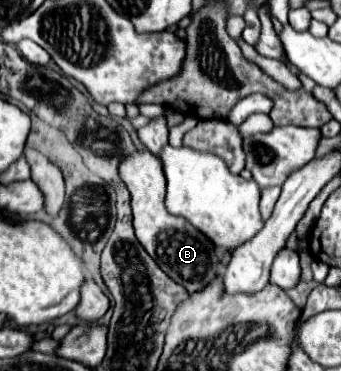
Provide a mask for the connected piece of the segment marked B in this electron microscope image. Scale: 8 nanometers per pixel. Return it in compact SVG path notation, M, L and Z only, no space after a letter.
M134 151L120 163L120 179L130 191L132 197L132 213L134 213L134 231L142 247L148 255L160 265L160 269L186 287L188 293L194 293L206 287L216 275L220 267L220 259L216 255L216 247L212 241L202 235L196 227L192 227L184 217L170 215L164 207L166 195L166 177L162 171L162 163L150 151Z

